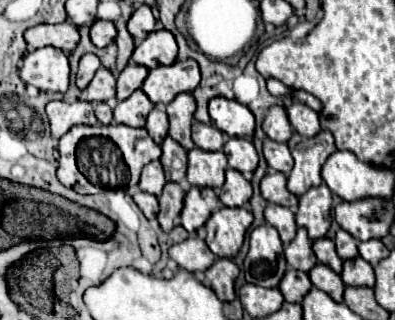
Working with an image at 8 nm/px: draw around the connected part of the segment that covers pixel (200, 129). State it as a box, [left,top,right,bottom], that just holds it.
[193,122,225,152]

